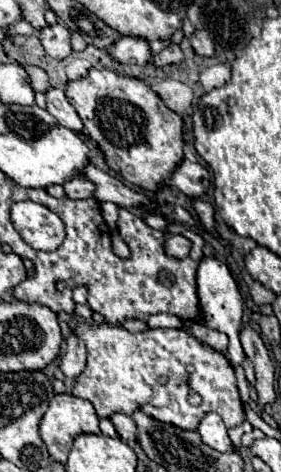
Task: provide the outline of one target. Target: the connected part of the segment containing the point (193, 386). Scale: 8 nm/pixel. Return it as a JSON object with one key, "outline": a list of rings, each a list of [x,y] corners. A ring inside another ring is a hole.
{"outline":[[[83,322],[75,328],[75,334],[87,344],[87,368],[77,376],[71,394],[77,398],[89,400],[95,406],[99,418],[109,418],[115,412],[131,416],[139,408],[147,416],[151,416],[159,422],[165,422],[165,424],[173,424],[181,430],[197,430],[201,418],[209,412],[217,412],[223,418],[227,428],[235,428],[245,422],[245,410],[243,410],[243,404],[239,398],[235,372],[233,372],[233,366],[229,364],[227,356],[213,350],[211,346],[199,342],[187,330],[183,330],[183,328],[167,328],[167,330],[165,328],[157,328],[157,330],[147,328],[145,332],[135,334],[135,332],[127,332],[121,326]],[[191,392],[201,396],[203,402],[199,406],[189,404],[187,398]]]}

